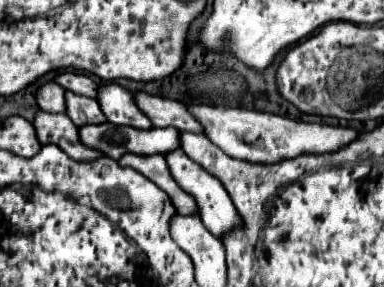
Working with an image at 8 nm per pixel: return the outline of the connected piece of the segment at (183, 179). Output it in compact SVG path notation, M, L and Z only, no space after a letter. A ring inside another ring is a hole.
M180 148L178 152L170 152L170 156L164 156L166 162L168 162L168 168L170 168L170 174L172 178L178 182L178 186L188 192L194 200L196 200L196 206L198 206L198 214L202 218L202 224L206 224L206 228L214 234L214 236L222 236L228 228L234 228L240 224L238 220L238 212L228 196L228 192L224 190L224 186L220 184L218 178L214 178L210 172L202 170L200 164L196 164L194 160L190 160Z

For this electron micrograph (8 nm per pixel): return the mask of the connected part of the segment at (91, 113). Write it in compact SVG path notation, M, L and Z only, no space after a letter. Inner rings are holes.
M66 92L66 114L76 126L106 122L106 116L102 114L100 104L94 98L78 96L74 92Z

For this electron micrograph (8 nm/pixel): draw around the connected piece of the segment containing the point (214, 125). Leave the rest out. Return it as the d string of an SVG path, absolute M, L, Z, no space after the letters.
M186 104L190 114L202 122L204 134L214 142L220 150L224 150L232 158L248 160L248 162L264 162L272 164L286 158L296 158L302 152L334 152L340 146L352 142L356 138L356 130L352 128L336 128L326 124L310 124L302 120L292 120L286 116L278 116L272 112L260 110L244 110L244 108L220 108L206 104Z

